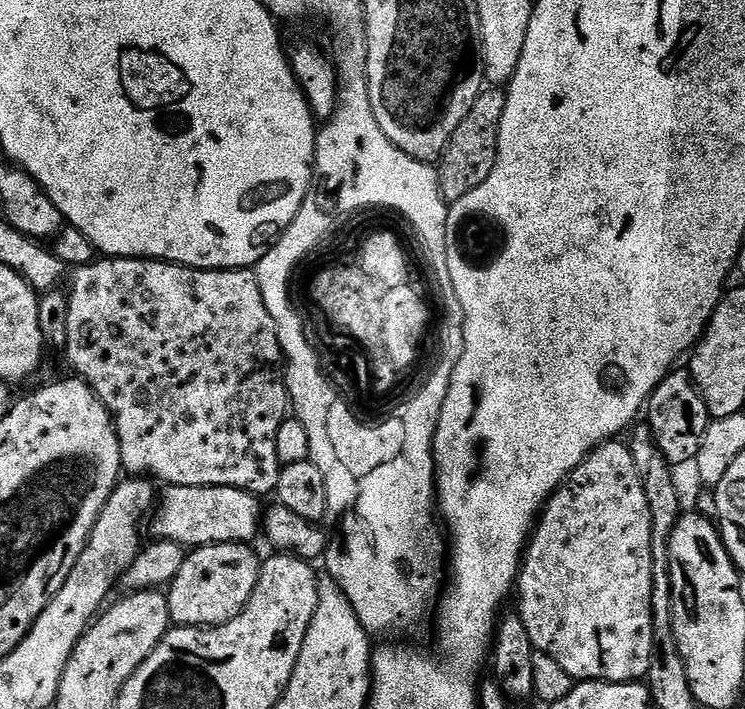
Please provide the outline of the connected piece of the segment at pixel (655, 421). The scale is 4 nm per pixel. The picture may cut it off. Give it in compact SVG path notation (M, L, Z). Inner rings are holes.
M673 370L653 391L646 405L651 439L655 447L668 459L669 465L694 459L699 452L704 435L710 423L708 407L692 382L691 371Z

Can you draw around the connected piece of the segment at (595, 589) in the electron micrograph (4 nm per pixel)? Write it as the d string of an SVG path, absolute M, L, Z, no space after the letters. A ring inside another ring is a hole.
M619 439L608 440L604 444L597 446L594 451L586 457L582 463L578 465L576 469L570 475L568 479L552 493L547 504L544 505L539 517L538 523L531 533L530 539L526 545L526 551L522 557L522 563L520 566L520 574L518 577L518 596L520 592L520 608L518 608L518 614L524 619L524 625L526 630L530 634L530 642L533 649L538 652L546 653L550 658L554 658L554 662L558 662L558 666L562 666L562 670L566 670L566 674L572 676L573 681L587 682L589 680L606 680L609 684L626 684L629 682L640 682L645 679L650 670L650 662L652 661L652 647L654 646L654 626L652 625L652 518L654 515L654 509L652 504L648 501L648 492L644 489L644 484L640 481L640 475L642 475L641 469L638 467L638 462L632 457L632 449L627 443L620 444Z

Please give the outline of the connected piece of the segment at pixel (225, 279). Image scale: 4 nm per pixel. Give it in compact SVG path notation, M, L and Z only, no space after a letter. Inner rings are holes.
M100 258L75 269L71 274L72 289L66 292L68 360L76 371L73 373L89 384L96 391L97 398L108 407L108 415L116 425L123 471L128 474L143 474L157 481L165 480L165 485L178 488L230 486L246 488L261 498L267 497L267 492L268 495L275 493L282 467L276 439L282 422L289 415L290 405L284 380L284 354L279 346L274 320L270 316L269 301L262 294L260 279L255 271L246 268L188 268L184 264L171 265L166 260L151 258Z

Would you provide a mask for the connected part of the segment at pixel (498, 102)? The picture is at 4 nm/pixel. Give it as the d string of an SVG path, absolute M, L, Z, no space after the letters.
M488 86L470 106L470 114L462 118L462 126L454 130L444 155L438 161L440 173L440 193L445 201L453 202L464 198L472 190L478 190L486 178L490 178L490 170L494 170L496 151L498 150L498 134L500 119L506 110L506 92L500 86Z

